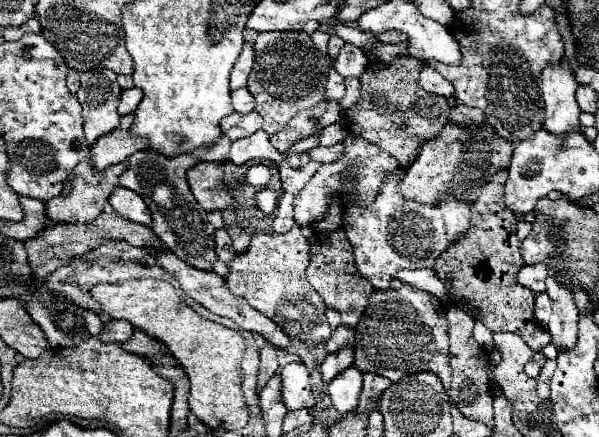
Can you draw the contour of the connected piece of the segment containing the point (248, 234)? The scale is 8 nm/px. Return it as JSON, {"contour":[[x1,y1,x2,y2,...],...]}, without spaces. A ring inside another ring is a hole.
{"contour":[[246,185,238,191,232,191,234,203,230,209,222,209,222,219,228,235,232,237,234,251,236,253,246,253,250,239,254,233,272,233,272,215,260,213,256,205,256,187]]}

